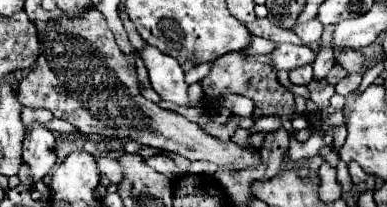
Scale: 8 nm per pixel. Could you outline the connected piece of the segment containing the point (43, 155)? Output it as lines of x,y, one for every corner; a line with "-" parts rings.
39,122
33,124
35,128
23,140
23,162
29,166
29,190
35,190
35,184
43,180
49,170
53,168
57,154
55,154
55,136
53,132
41,128

